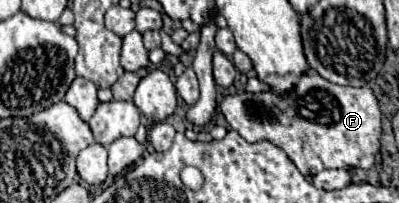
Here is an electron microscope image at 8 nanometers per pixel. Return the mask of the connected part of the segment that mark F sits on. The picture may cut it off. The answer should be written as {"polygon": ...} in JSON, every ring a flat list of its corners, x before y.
{"polygon":[[303,75,289,95,235,93,223,97,219,109,231,129,251,143,269,139,285,149,289,159,305,177,323,169,371,169,379,153,381,109,371,87,343,87,321,79,321,75]]}

